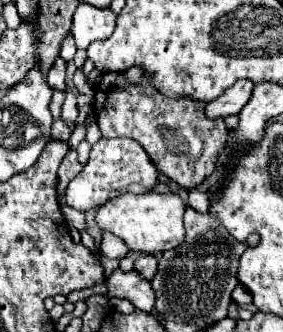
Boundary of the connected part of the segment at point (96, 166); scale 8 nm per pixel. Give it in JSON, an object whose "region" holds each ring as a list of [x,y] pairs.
{"region":[[[100,137],[90,151],[90,159],[84,165],[84,169],[70,181],[66,189],[66,203],[78,211],[90,211],[106,201],[114,199],[116,195],[124,193],[134,193],[134,195],[144,195],[154,189],[158,183],[158,167],[152,163],[144,147],[132,139],[106,139]]]}

